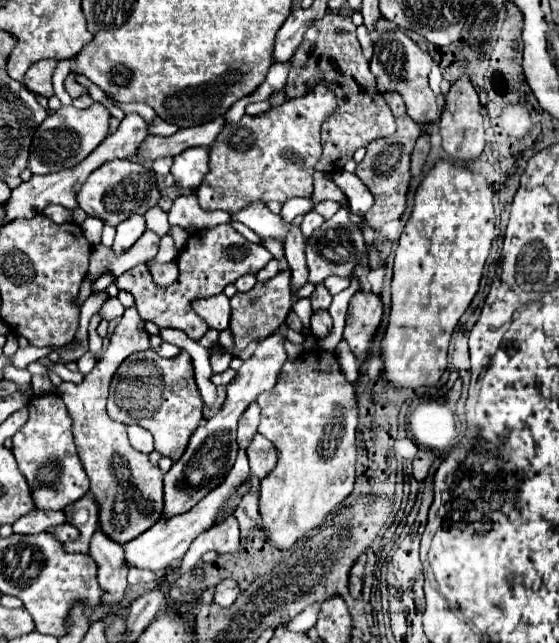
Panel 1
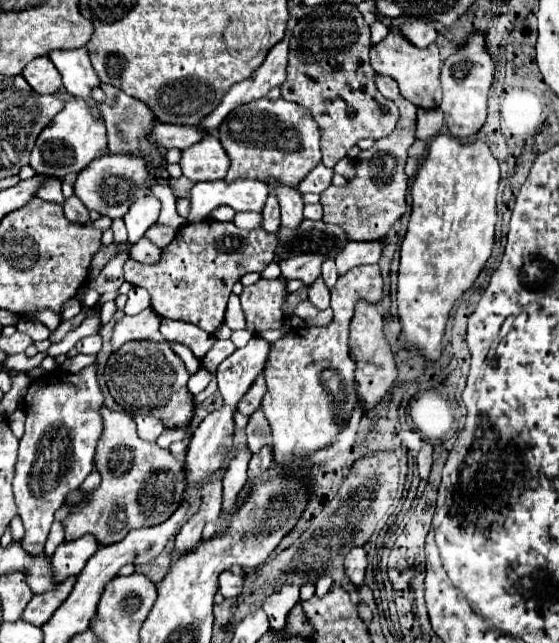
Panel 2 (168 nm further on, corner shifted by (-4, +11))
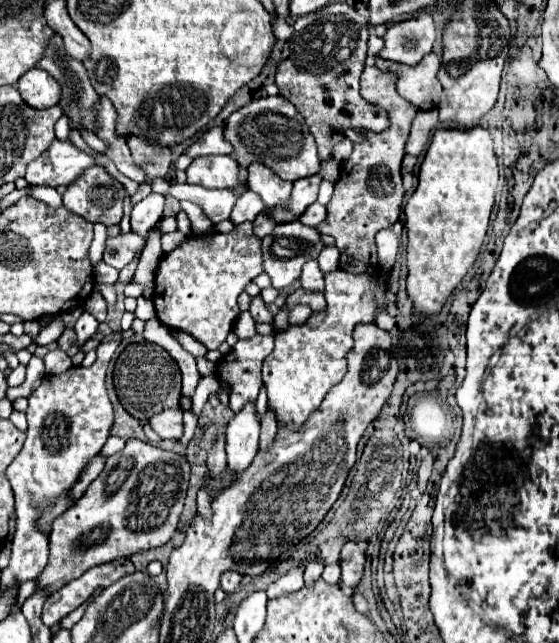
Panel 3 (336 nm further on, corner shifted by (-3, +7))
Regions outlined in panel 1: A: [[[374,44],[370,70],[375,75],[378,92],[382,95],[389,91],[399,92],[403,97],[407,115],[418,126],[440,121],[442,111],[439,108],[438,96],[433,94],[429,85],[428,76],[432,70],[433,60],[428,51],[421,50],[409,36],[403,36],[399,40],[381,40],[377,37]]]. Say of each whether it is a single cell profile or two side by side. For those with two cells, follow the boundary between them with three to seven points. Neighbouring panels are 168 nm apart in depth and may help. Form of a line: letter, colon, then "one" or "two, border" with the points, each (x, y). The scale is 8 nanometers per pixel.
A: one

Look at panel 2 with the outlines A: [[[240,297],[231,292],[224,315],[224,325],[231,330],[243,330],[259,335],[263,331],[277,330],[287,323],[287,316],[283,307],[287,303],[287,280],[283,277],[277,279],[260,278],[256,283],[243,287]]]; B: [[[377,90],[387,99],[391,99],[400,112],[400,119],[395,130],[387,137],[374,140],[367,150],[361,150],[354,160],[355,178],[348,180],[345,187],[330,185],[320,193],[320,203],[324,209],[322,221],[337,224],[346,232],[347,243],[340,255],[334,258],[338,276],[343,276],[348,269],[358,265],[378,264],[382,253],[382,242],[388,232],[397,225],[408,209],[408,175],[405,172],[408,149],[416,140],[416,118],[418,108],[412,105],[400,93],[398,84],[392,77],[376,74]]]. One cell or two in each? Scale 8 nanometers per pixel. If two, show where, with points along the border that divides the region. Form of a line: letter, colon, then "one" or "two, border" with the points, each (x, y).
A: two, border (240, 297), (239, 304), (246, 328)
B: two, border (350, 241), (374, 239), (380, 241)

